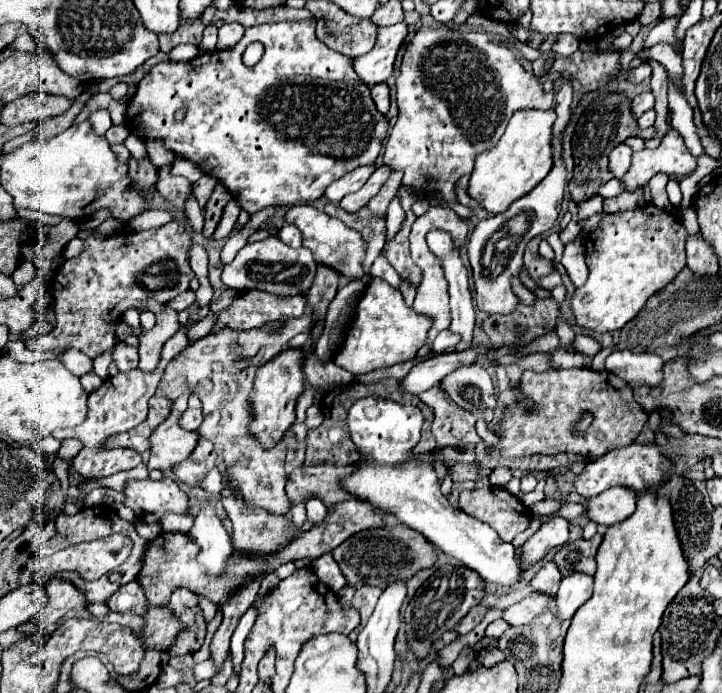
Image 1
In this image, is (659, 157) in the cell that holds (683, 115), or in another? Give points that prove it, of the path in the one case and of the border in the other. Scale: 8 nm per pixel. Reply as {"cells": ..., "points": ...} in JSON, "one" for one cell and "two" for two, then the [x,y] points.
{"cells":"two","points":[[671,128],[675,128],[682,134],[688,150],[698,157]]}

